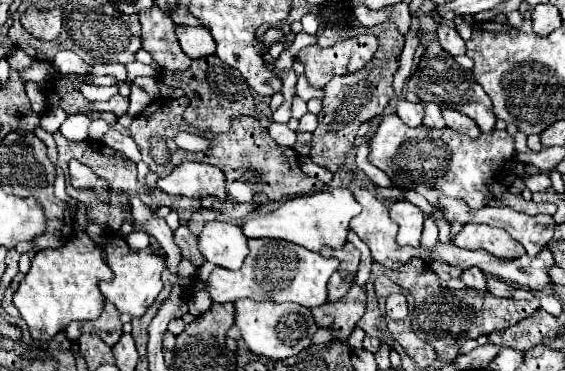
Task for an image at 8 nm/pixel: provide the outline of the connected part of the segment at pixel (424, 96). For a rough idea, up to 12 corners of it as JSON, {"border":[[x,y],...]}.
{"border":[[437,42],[407,88],[491,134],[491,98]]}

